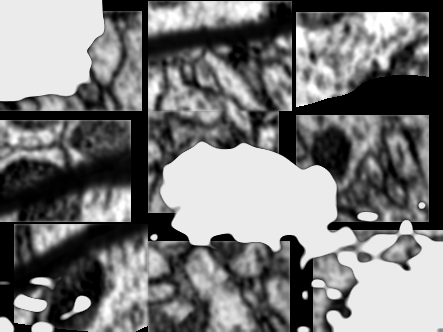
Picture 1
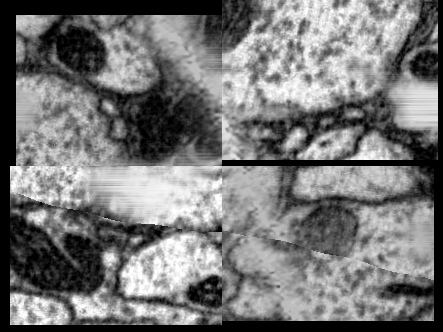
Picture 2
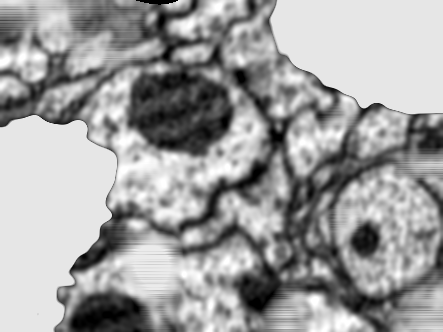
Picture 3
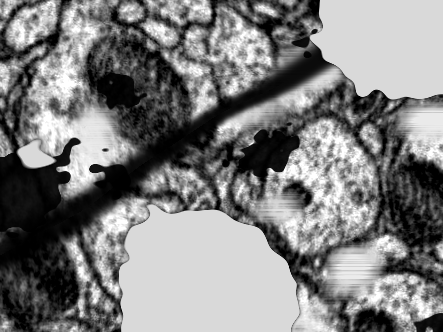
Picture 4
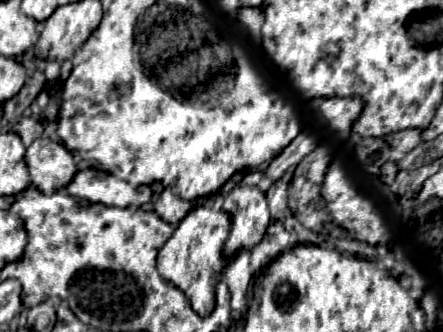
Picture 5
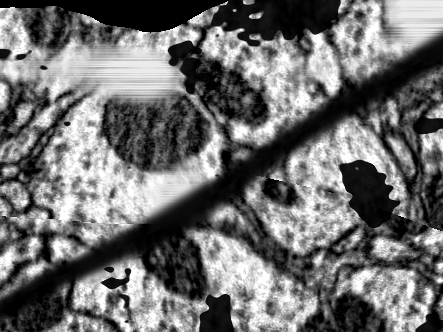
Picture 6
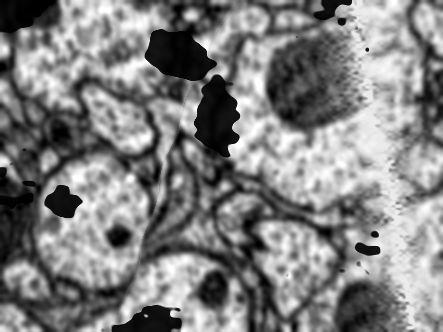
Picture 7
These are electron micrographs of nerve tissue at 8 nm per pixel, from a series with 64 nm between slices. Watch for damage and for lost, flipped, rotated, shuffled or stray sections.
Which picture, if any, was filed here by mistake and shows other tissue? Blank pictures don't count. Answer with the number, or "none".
2

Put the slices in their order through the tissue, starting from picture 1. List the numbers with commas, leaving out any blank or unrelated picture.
1, 6, 3, 4, 7, 5

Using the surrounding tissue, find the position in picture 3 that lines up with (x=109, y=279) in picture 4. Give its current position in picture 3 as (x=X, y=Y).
(x=191, y=331)

